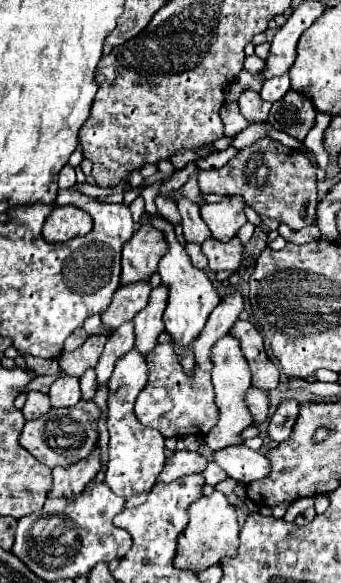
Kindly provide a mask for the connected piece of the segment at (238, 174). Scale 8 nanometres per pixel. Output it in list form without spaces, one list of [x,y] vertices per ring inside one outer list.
[[[262,138],[252,146],[240,150],[226,166],[218,170],[202,170],[198,186],[204,194],[242,196],[250,208],[260,216],[286,222],[292,230],[310,226],[316,216],[316,174],[314,168],[294,148],[284,148],[272,138]]]

